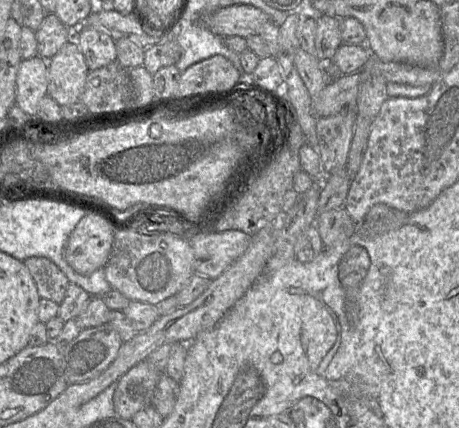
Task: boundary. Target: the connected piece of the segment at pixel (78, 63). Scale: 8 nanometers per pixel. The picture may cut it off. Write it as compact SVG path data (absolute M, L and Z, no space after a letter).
M67 42L47 62L47 95L60 106L80 101L89 69L79 46Z

